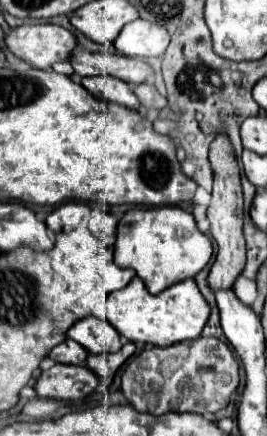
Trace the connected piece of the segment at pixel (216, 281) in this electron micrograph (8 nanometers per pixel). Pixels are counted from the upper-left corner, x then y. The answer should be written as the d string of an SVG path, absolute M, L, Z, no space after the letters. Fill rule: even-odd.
M224 134L216 136L216 140L210 144L210 164L214 170L214 190L212 190L212 200L208 206L208 220L210 220L210 234L218 244L218 256L210 268L208 286L216 292L216 290L230 290L246 264L246 244L242 234L244 208L242 208L240 170L236 164L234 150Z

